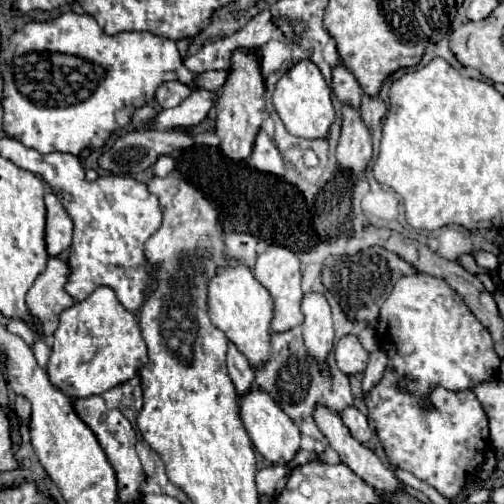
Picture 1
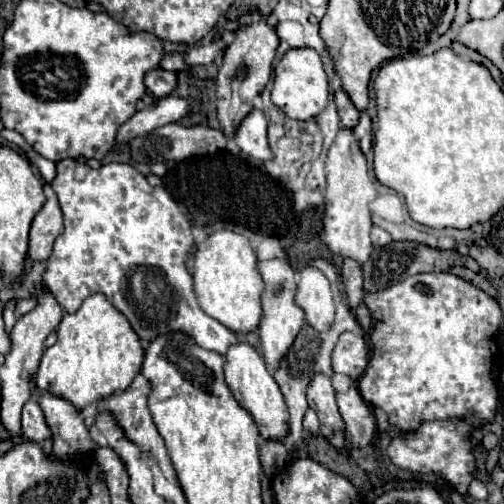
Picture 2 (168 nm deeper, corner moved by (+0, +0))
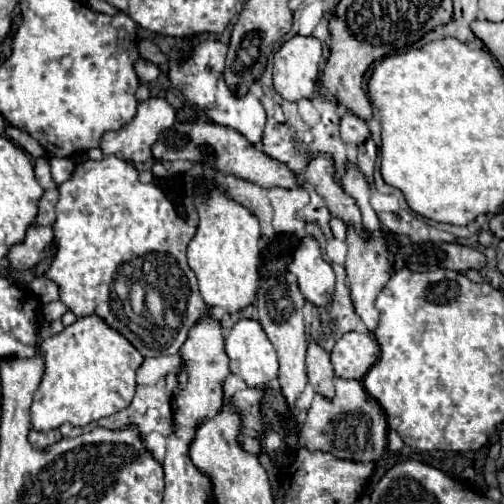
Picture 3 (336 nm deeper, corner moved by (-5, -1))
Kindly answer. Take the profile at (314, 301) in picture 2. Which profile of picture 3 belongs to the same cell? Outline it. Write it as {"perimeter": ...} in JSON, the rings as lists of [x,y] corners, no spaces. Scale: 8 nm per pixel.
{"perimeter":[[[304,237],[290,263],[290,273],[298,279],[304,297],[316,305],[326,307],[334,297],[334,271],[322,259],[322,251],[314,237]]]}

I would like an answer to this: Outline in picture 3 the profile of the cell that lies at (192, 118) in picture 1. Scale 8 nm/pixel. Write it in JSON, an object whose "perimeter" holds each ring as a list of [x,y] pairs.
{"perimeter":[[[150,97],[148,101],[144,103],[138,103],[138,113],[136,117],[126,123],[122,129],[118,131],[108,131],[104,137],[102,137],[102,153],[104,155],[114,155],[114,157],[120,157],[120,159],[126,159],[126,161],[134,161],[134,163],[142,163],[142,161],[150,161],[152,159],[152,153],[150,153],[150,145],[158,139],[158,135],[168,129],[172,123],[176,121],[176,109],[162,97]]]}

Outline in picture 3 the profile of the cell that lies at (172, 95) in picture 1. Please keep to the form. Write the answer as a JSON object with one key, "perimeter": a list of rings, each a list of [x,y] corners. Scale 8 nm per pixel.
{"perimeter":[[[140,59],[136,63],[136,75],[140,77],[142,83],[152,83],[152,81],[156,81],[160,77],[160,69],[154,63]]]}

